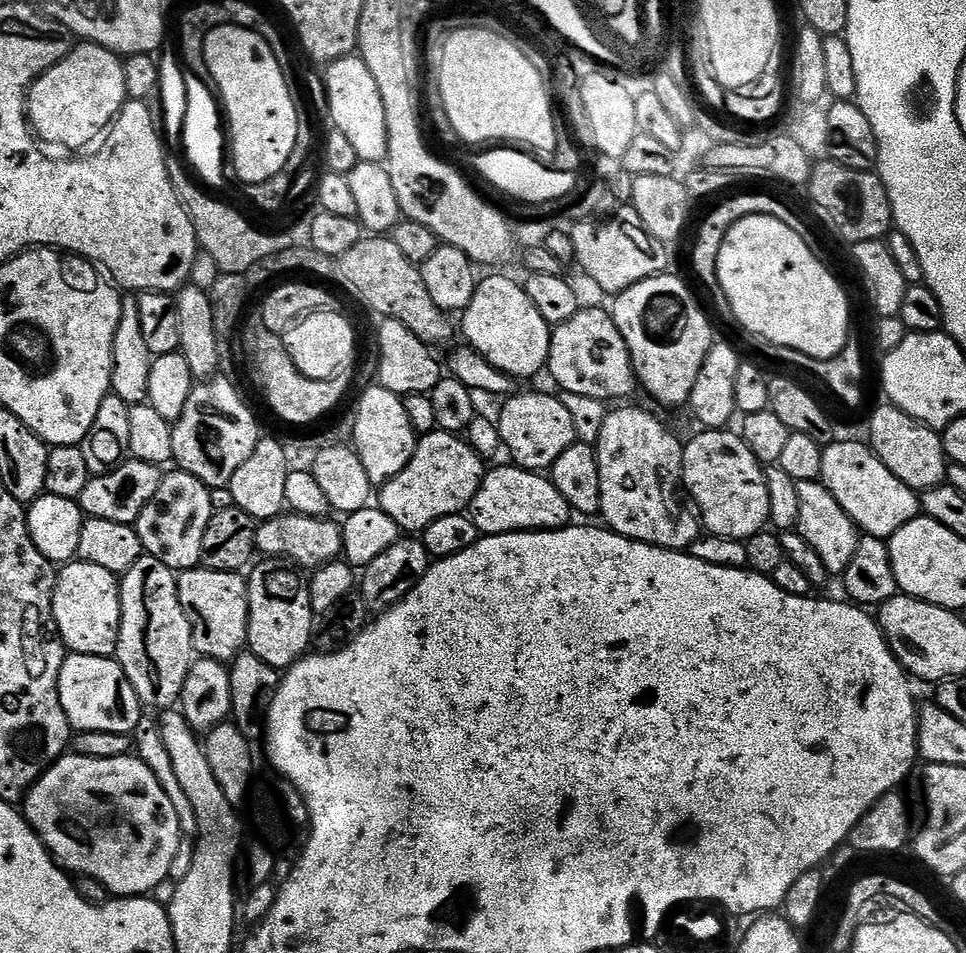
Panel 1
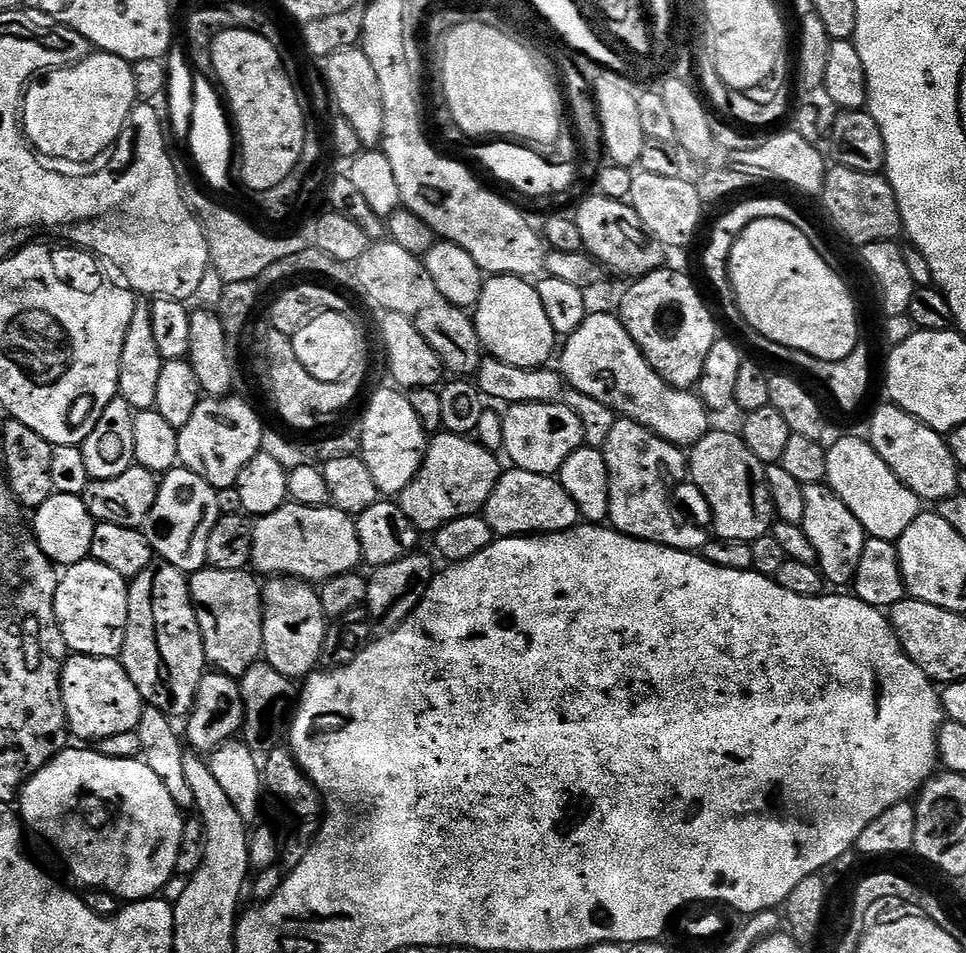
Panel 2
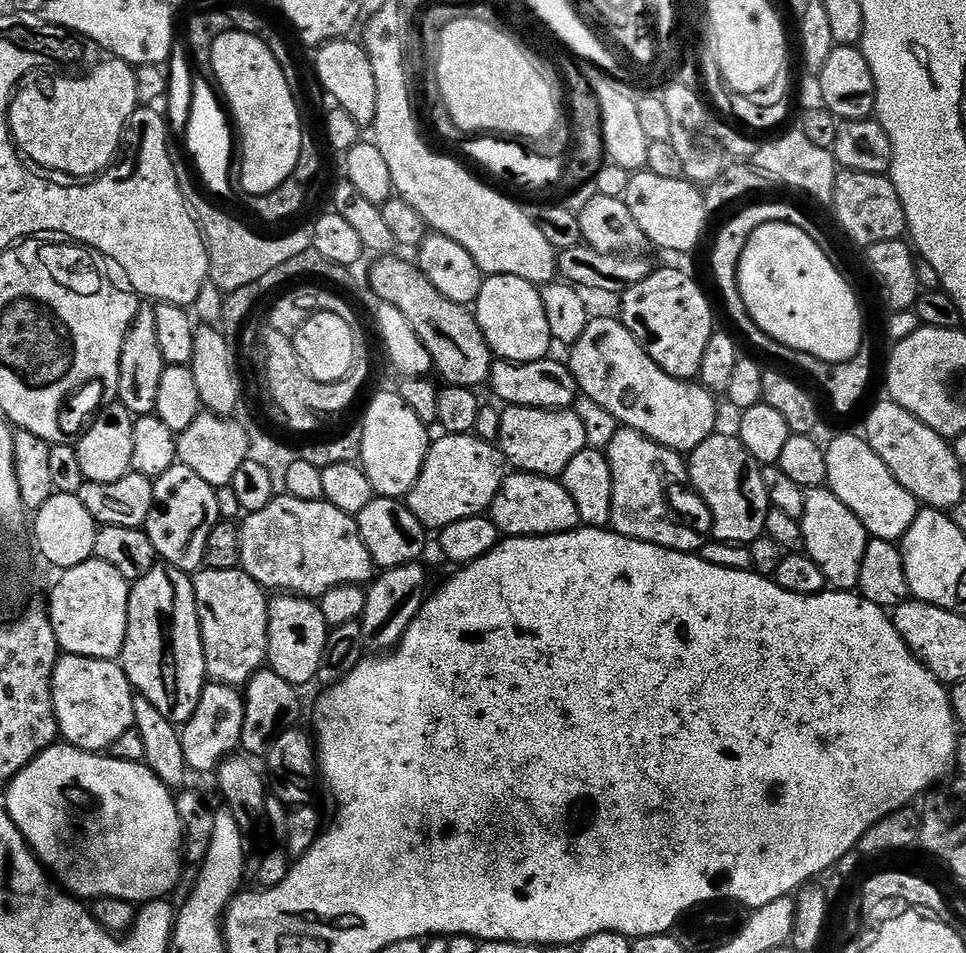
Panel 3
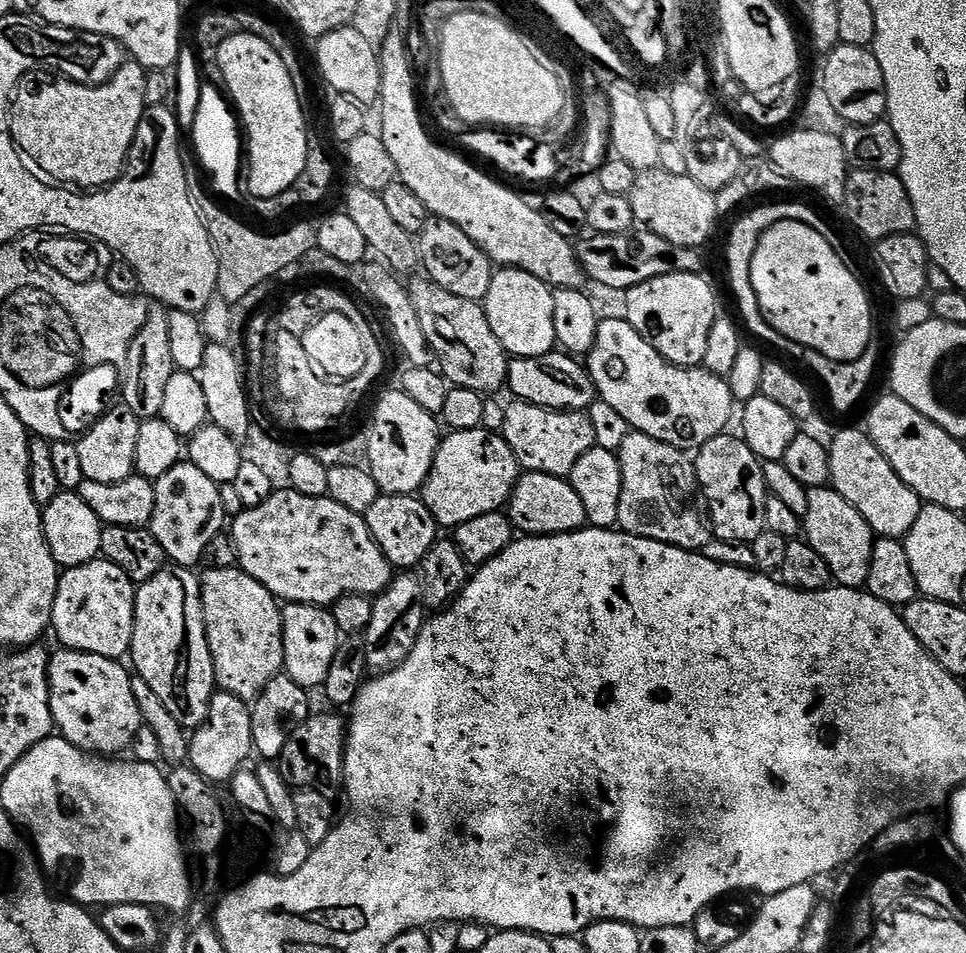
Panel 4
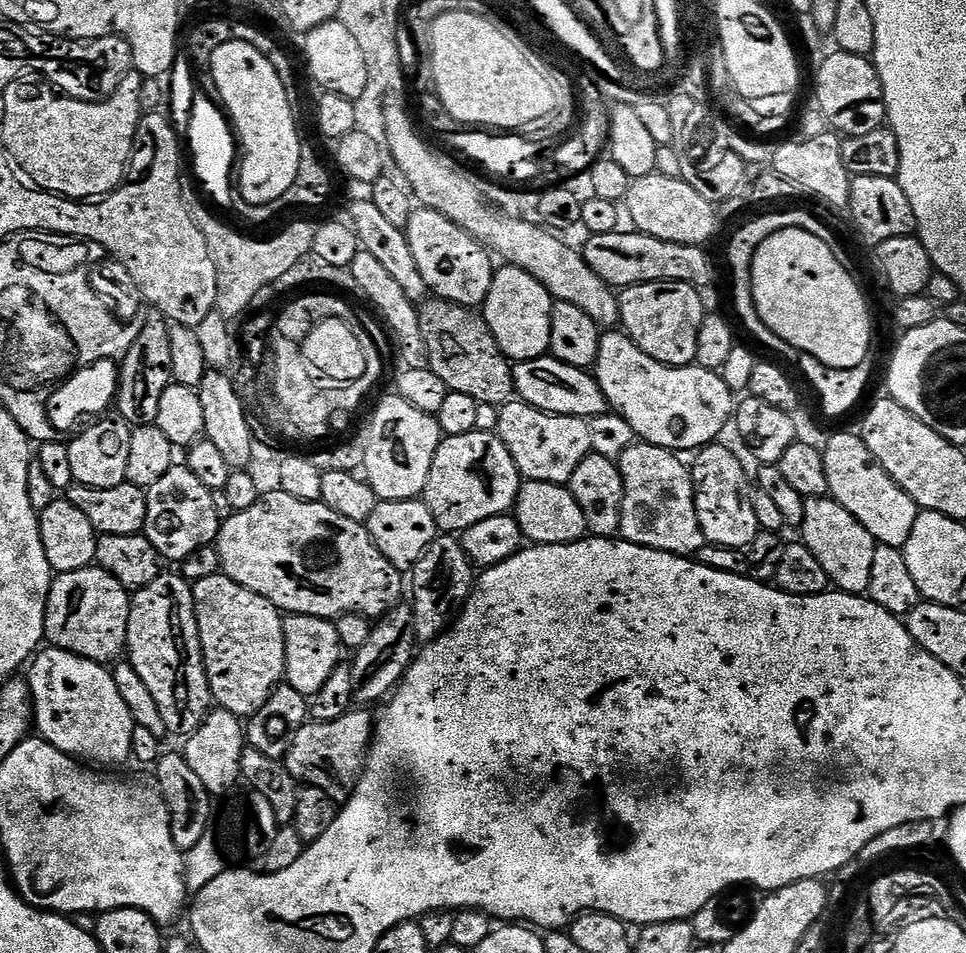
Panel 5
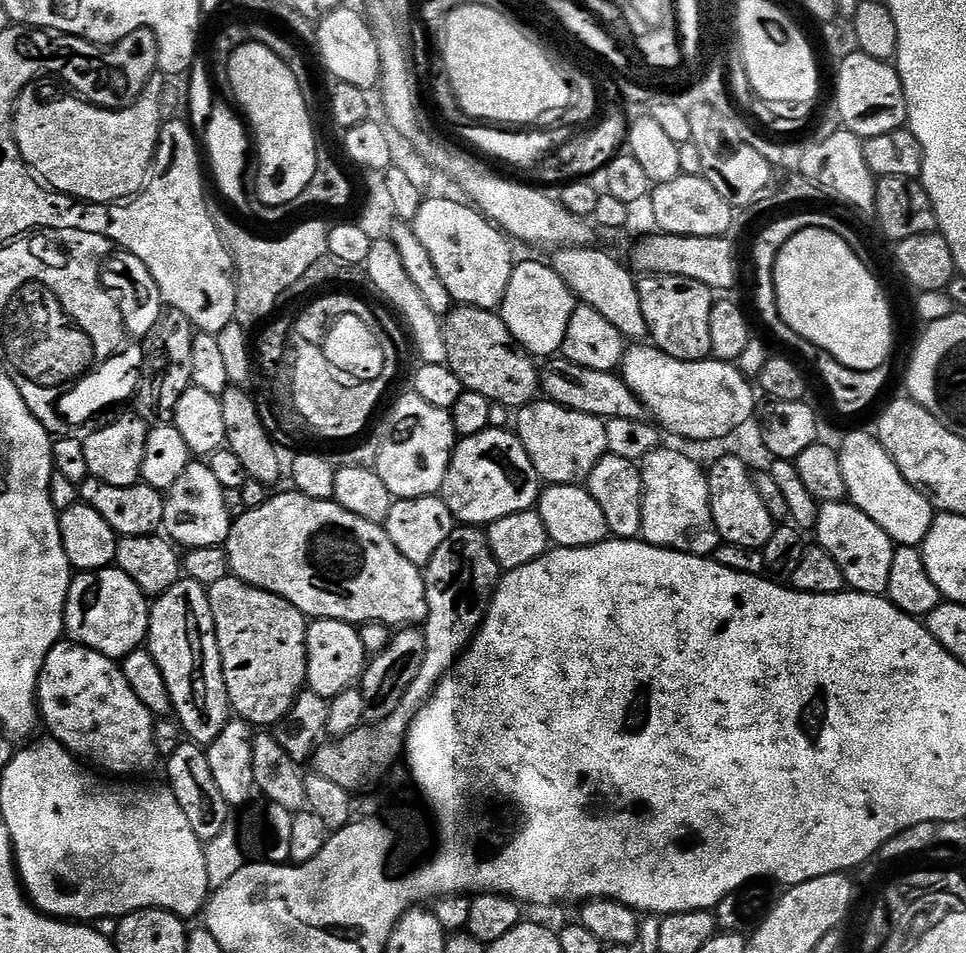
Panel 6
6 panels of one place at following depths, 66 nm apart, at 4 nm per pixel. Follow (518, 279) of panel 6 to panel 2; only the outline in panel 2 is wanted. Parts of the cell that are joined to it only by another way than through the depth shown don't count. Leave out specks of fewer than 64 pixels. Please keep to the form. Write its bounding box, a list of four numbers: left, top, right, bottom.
[474,275,558,368]

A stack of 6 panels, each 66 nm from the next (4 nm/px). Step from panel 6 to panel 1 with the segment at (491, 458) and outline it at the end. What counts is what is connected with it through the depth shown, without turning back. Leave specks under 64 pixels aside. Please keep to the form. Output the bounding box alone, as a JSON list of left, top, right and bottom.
[378,432,485,534]

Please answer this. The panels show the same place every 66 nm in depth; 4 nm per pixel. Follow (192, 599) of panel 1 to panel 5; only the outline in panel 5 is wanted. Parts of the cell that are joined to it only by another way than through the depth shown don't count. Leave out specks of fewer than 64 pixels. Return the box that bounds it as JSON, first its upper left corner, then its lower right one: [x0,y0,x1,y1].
[192,576,285,718]

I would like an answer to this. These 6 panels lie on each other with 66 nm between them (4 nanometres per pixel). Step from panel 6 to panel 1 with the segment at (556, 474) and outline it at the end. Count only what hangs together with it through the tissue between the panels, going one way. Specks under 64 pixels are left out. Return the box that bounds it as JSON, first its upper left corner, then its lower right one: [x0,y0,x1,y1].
[498,392,577,473]

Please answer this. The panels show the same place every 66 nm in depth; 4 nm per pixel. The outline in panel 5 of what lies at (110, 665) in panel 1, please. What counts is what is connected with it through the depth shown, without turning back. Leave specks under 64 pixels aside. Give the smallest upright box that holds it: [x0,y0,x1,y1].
[26,646,137,766]

